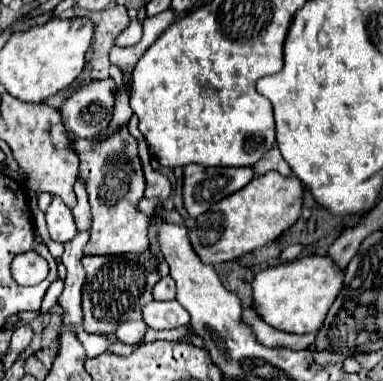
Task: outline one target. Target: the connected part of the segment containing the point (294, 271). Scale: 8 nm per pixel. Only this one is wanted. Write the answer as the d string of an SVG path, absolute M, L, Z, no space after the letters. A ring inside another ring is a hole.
M326 256L298 258L294 262L276 264L260 270L252 280L250 308L280 332L306 334L322 326L332 302L342 290L344 274Z

